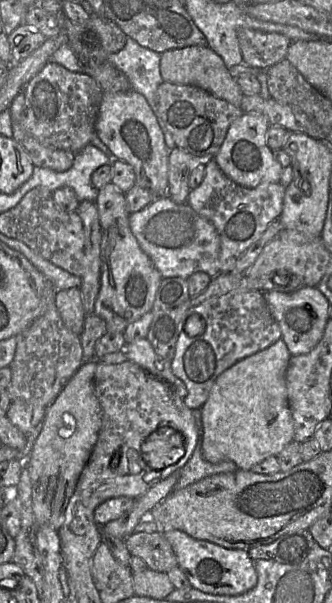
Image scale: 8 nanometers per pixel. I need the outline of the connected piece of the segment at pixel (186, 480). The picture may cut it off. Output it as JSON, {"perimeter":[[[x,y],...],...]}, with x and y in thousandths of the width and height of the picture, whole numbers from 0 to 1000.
{"perimeter":[[[599,713],[593,738],[569,765],[548,776],[518,784],[533,794],[524,813],[551,811],[630,789],[702,784],[711,779],[717,779],[717,774],[696,765],[642,769],[611,760],[605,746],[605,713]]]}

